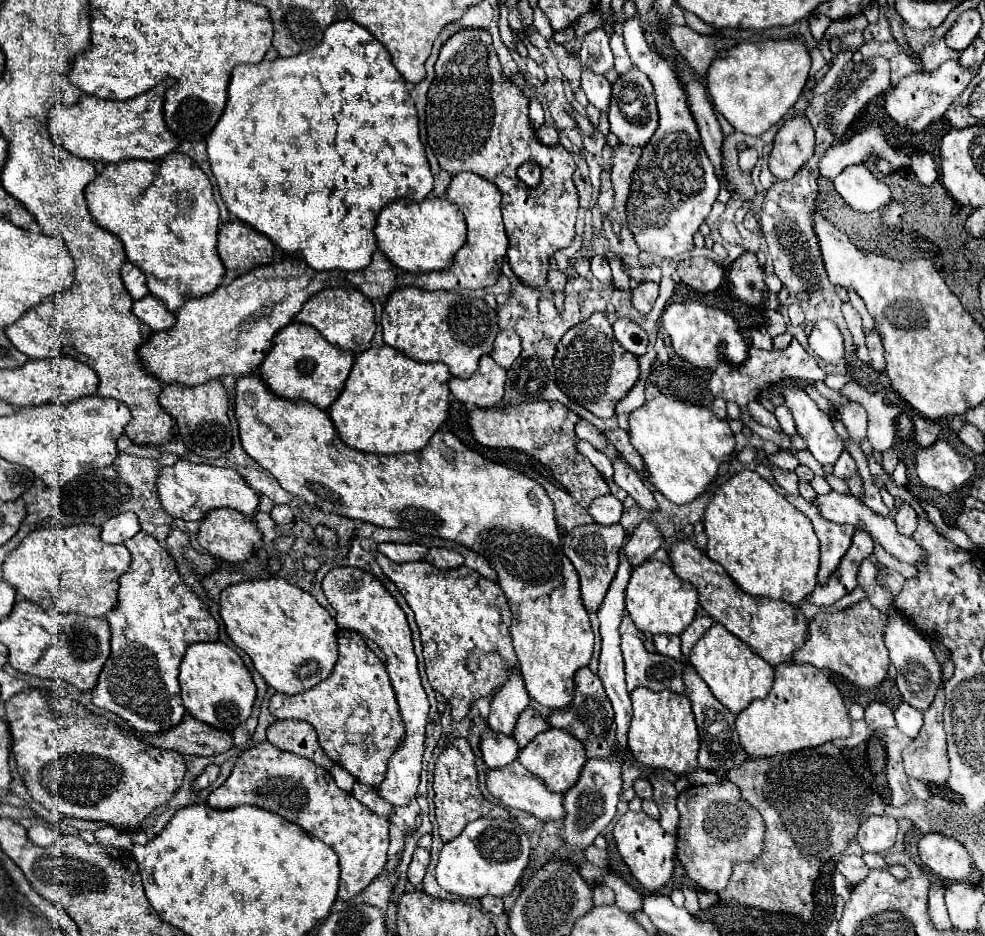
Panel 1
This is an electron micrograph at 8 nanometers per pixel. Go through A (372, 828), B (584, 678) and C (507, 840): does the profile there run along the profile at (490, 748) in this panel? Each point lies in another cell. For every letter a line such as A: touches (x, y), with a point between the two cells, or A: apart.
A: apart
B: apart
C: apart

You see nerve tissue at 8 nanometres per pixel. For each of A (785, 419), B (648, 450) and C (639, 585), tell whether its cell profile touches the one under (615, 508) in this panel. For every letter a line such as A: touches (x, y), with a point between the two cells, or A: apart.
A: apart
B: apart
C: apart

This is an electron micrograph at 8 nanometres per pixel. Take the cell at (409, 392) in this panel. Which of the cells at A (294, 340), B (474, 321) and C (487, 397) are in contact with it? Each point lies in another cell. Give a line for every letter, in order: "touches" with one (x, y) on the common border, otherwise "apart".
A: touches (344, 383)
B: touches (417, 360)
C: touches (448, 387)

